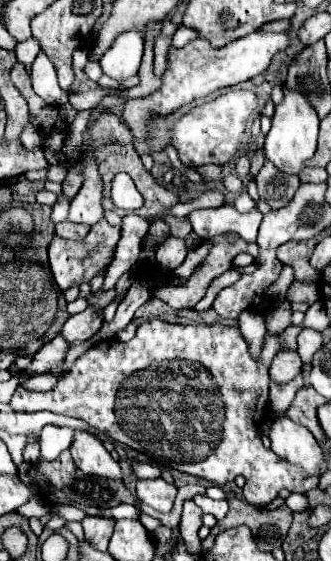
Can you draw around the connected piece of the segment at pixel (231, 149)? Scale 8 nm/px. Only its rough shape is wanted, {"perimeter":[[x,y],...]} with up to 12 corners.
{"perimeter":[[234,89],[194,107],[174,129],[184,165],[238,155],[256,109]]}

